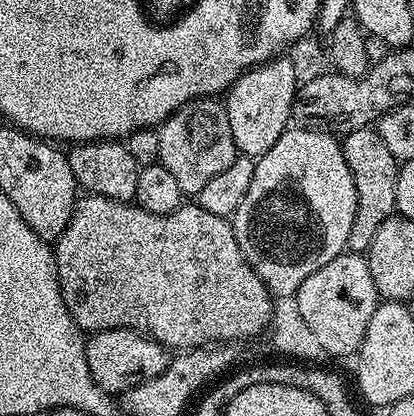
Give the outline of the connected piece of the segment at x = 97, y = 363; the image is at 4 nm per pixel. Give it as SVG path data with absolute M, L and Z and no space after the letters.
M118 327L112 331L94 332L87 339L85 357L89 361L93 381L97 381L103 391L122 393L161 374L168 365L169 351L148 335L132 331L129 327Z

